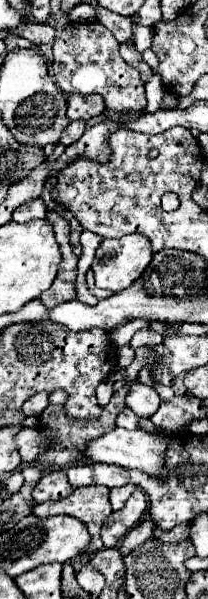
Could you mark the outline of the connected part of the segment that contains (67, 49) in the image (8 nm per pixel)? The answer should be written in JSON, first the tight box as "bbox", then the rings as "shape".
{"bbox":[53,21,145,111],"shape":[[[99,21],[93,23],[67,23],[65,31],[53,41],[53,75],[57,85],[65,93],[91,95],[99,93],[111,111],[145,111],[145,87],[141,83],[139,71],[119,55],[119,43],[113,33]]]}

